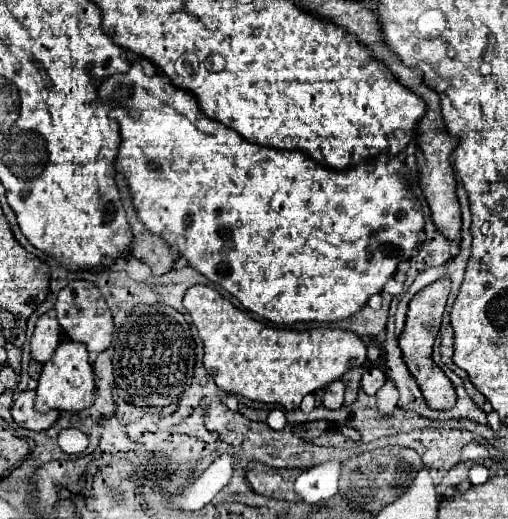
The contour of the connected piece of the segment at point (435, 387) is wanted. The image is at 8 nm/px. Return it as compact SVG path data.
M438 279L432 285L424 287L420 293L416 293L410 301L408 307L408 319L404 325L404 331L400 335L400 349L402 349L402 359L408 367L408 371L414 375L428 407L432 409L452 409L456 403L456 391L454 385L450 383L450 379L442 373L442 369L432 361L432 345L434 339L438 335L440 323L442 323L442 315L444 315L444 307L446 307L446 299L450 295L450 279Z

